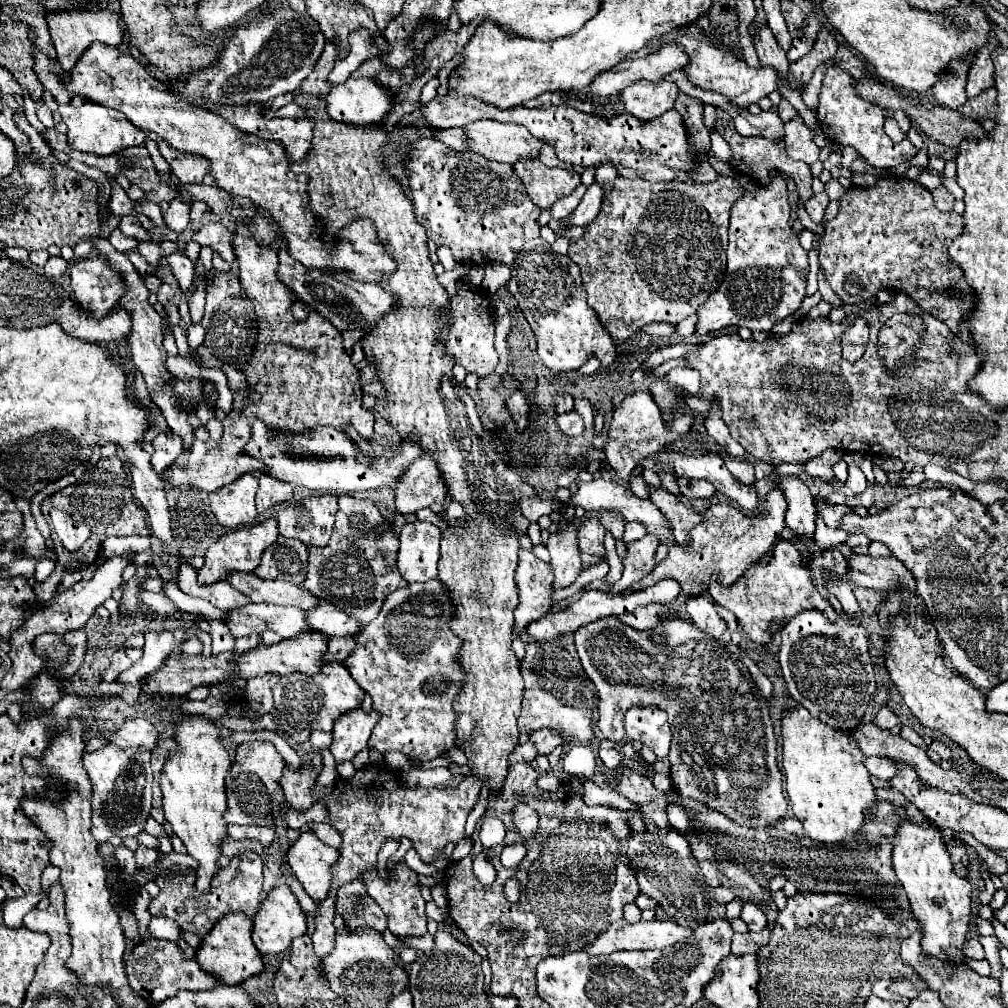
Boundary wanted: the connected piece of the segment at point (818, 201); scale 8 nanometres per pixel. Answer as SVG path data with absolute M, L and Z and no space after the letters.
M820 192L820 194L814 194L814 196L806 202L806 212L810 214L810 218L812 218L816 224L820 224L826 206L828 206L828 196L826 196L826 192Z

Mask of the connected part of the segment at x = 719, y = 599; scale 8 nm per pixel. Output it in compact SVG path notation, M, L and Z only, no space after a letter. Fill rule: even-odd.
M780 540L774 548L772 558L766 564L754 562L748 568L748 572L730 588L720 588L718 584L710 584L710 596L714 598L716 604L734 612L748 638L762 646L772 644L772 634L770 634L772 622L784 626L790 618L794 618L802 610L820 610L822 614L826 614L830 622L838 618L828 600L824 600L824 596L814 588L814 584L810 584L810 570L806 568L796 542L790 540Z

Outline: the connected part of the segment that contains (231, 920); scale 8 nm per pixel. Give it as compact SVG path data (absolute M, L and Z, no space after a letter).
M238 912L218 920L218 924L202 938L196 950L196 962L204 972L216 976L226 986L242 984L246 978L260 974L264 970L264 964L260 952L252 944L252 920Z

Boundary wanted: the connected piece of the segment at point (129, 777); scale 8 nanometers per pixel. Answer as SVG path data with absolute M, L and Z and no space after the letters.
M106 744L90 754L84 754L84 768L90 774L94 796L92 796L92 836L102 844L112 836L126 838L138 836L150 816L152 802L152 768L150 750L128 748L120 750L114 744Z

